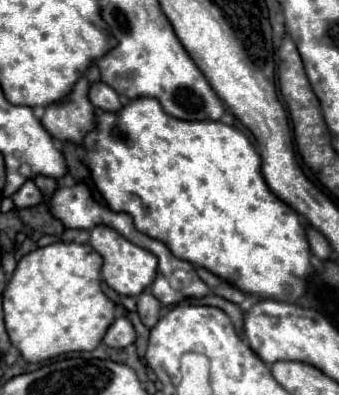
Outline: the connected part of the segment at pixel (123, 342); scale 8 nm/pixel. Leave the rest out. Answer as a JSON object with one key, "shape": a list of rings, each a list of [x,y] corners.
{"shape":[[[119,316],[109,326],[109,330],[107,330],[105,338],[103,338],[103,344],[111,346],[111,348],[127,348],[133,342],[135,342],[135,328],[125,316]]]}

